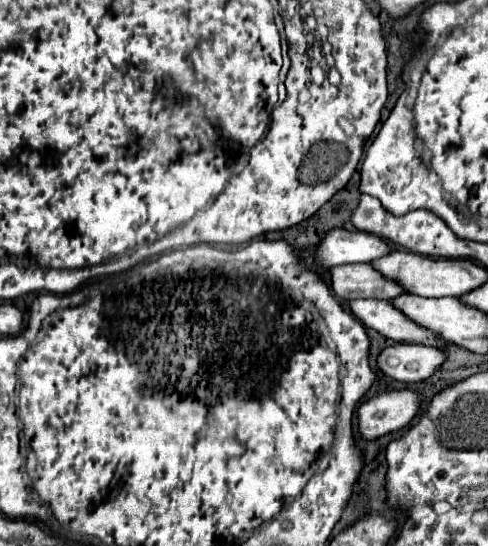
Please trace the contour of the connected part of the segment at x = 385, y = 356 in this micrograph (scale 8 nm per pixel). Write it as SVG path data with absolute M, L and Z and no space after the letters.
M412 343L386 347L378 357L380 369L388 377L402 383L418 383L430 379L438 369L442 369L444 361L446 353L442 353L440 349Z

